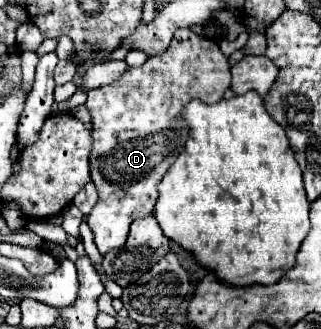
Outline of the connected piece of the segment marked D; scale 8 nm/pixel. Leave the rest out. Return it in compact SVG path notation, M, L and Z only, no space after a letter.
M177 29L165 53L149 57L141 67L127 67L125 73L115 83L87 93L87 109L93 121L93 149L89 155L89 169L91 179L99 191L99 201L89 213L87 223L95 233L95 245L101 255L105 255L111 249L121 249L127 241L129 225L135 219L153 213L155 201L159 197L157 183L163 179L169 165L177 159L177 153L181 153L189 137L187 123L179 119L183 107L191 99L199 99L203 103L221 101L229 83L231 83L229 61L221 53L217 43L195 35L191 29Z

